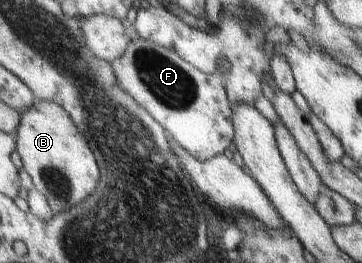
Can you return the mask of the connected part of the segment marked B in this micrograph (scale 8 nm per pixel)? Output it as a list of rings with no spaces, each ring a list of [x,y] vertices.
[[[40,101],[34,105],[22,115],[16,137],[23,169],[31,177],[34,187],[47,197],[55,213],[85,201],[97,189],[101,171],[94,149],[87,143],[85,134],[75,127],[67,110],[58,103]]]

